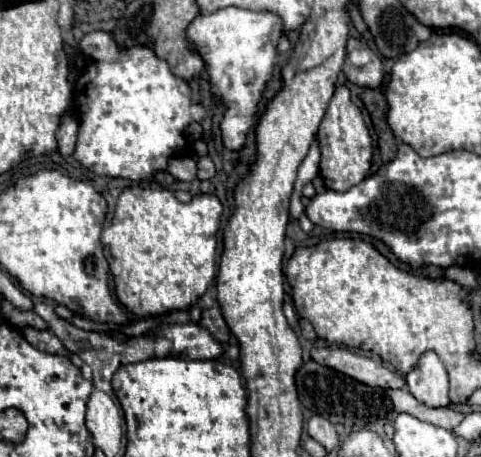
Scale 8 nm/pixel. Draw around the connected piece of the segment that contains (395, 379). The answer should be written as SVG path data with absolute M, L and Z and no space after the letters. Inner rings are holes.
M311 348L311 358L323 366L335 368L367 386L381 386L381 388L403 388L405 380L397 376L393 370L375 362L367 356L355 354L347 348Z

